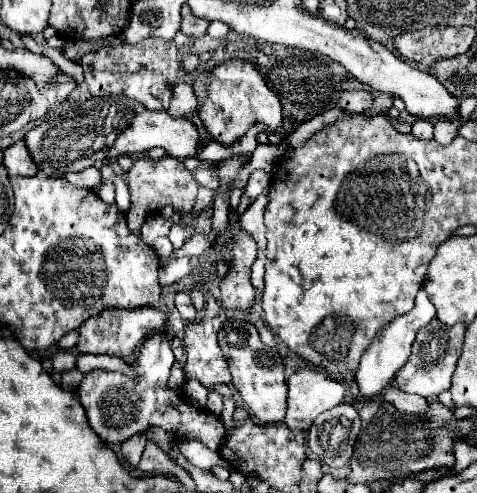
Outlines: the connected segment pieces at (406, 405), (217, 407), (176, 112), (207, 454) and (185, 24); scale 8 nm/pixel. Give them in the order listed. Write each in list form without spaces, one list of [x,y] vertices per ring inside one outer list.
[[[395,384],[385,388],[385,392],[381,392],[381,398],[391,402],[397,410],[409,412],[409,414],[423,414],[427,408],[427,400],[423,400],[415,394],[403,394],[403,392],[399,392],[399,388]]]
[[[210,391],[208,393],[207,400],[207,409],[217,415],[220,416],[223,410],[224,397],[216,391]]]
[[[179,82],[173,90],[173,98],[171,98],[171,106],[169,106],[169,114],[173,118],[181,118],[181,116],[189,116],[191,120],[199,120],[197,118],[197,96],[193,92],[193,86],[187,82]]]
[[[191,438],[179,440],[179,452],[197,468],[211,470],[217,464],[217,452],[207,450],[201,442],[195,442]]]
[[[187,4],[181,8],[181,18],[183,18],[183,20],[181,20],[181,32],[183,32],[183,34],[187,34],[187,36],[197,36],[197,38],[201,38],[203,34],[207,34],[209,20],[195,16]]]

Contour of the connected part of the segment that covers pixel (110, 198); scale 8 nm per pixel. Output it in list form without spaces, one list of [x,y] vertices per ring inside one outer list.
[[[101,180],[99,190],[97,190],[97,196],[99,196],[103,202],[107,202],[107,204],[115,202],[115,184],[109,182],[109,180]]]

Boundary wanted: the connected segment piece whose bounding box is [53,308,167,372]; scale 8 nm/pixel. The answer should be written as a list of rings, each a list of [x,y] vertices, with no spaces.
[[[109,308],[109,310],[103,310],[99,316],[89,318],[79,328],[81,338],[79,338],[75,348],[57,352],[53,356],[53,368],[55,368],[55,372],[71,370],[71,368],[75,368],[77,354],[87,354],[87,352],[91,352],[91,354],[109,354],[109,356],[119,356],[119,358],[129,360],[131,354],[135,352],[135,348],[139,346],[139,342],[143,338],[147,338],[147,334],[153,336],[157,332],[163,332],[165,324],[167,324],[167,316],[165,316],[165,312],[161,312],[157,308],[135,308],[135,310]]]

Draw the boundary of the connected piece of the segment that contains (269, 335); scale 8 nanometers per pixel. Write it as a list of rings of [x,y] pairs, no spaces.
[[[259,320],[259,322],[255,322],[255,328],[259,328],[259,336],[261,336],[261,340],[267,344],[267,346],[271,346],[271,348],[277,348],[277,342],[275,342],[275,336],[273,336],[273,332]]]

